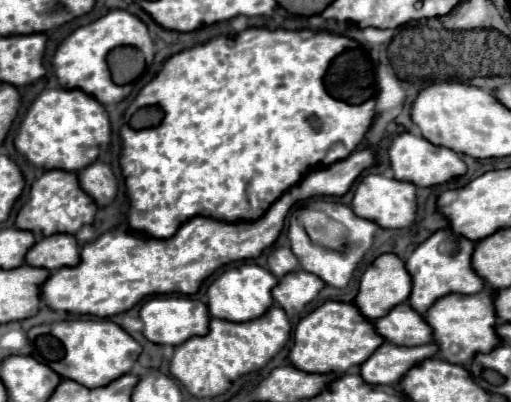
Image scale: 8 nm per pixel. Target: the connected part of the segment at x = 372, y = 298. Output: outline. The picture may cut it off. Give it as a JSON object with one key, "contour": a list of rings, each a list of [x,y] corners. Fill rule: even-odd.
{"contour":[[[386,253],[386,255],[380,255],[362,275],[360,291],[354,303],[358,305],[364,317],[378,319],[378,317],[384,317],[396,305],[404,303],[406,297],[410,297],[410,277],[406,277],[406,265],[402,265],[402,259],[398,255]]]}

